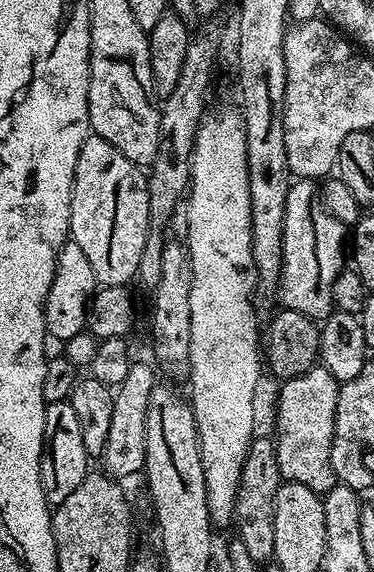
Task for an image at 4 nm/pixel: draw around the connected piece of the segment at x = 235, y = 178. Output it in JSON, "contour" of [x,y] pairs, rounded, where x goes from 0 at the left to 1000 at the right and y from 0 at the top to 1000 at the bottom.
{"contour":[[[636,192],[575,194],[551,203],[532,219],[532,231],[521,241],[521,259],[511,276],[511,325],[495,353],[505,358],[505,400],[495,406],[500,446],[511,453],[511,503],[505,505],[505,547],[516,561],[516,596],[505,603],[505,671],[511,691],[505,703],[511,720],[527,743],[532,759],[532,783],[537,785],[537,813],[548,820],[548,862],[564,899],[564,913],[578,923],[620,920],[628,904],[628,871],[634,848],[644,841],[644,813],[655,813],[655,799],[666,792],[666,778],[684,766],[682,753],[682,682],[693,677],[693,642],[698,649],[698,568],[682,552],[682,530],[671,524],[687,509],[682,486],[682,458],[676,456],[676,428],[671,427],[671,353],[666,351],[666,302],[660,301],[660,255],[650,231],[650,203]]]}

